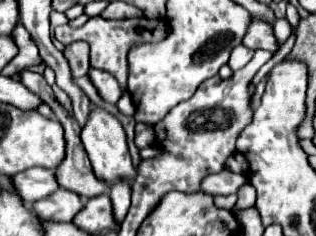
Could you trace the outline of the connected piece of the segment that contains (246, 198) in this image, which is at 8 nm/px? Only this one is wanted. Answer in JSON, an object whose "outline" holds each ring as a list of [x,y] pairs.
{"outline":[[[241,187],[239,189],[239,201],[237,201],[237,207],[233,211],[239,211],[239,209],[245,209],[245,207],[251,207],[255,203],[255,189],[253,187]]]}

